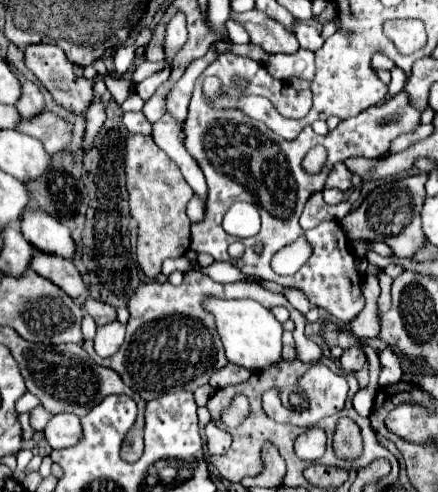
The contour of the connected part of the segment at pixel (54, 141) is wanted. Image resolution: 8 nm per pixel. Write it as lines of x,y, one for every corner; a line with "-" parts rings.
49,110
41,112
39,116
31,120
21,120
19,130
41,140
49,154
67,150
71,144
71,136
73,136
73,126

